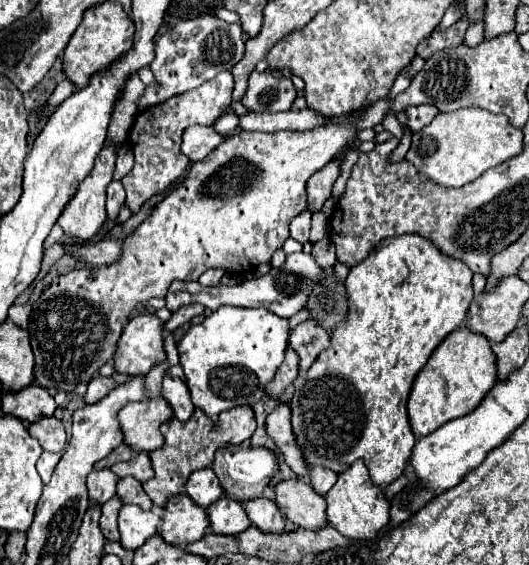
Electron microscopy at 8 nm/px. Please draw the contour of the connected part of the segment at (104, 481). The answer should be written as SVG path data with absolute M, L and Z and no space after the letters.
M110 469L92 471L86 479L90 505L104 505L108 499L112 499L116 495L114 493L116 481L118 481L118 477L114 477L114 473Z

